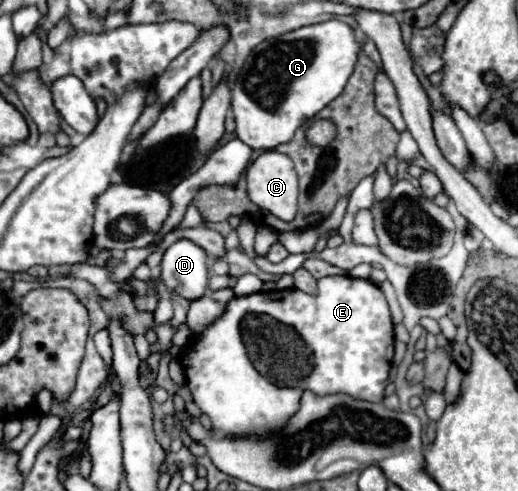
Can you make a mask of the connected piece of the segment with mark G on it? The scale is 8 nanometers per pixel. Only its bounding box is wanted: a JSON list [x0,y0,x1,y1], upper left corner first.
[230,20,362,150]

